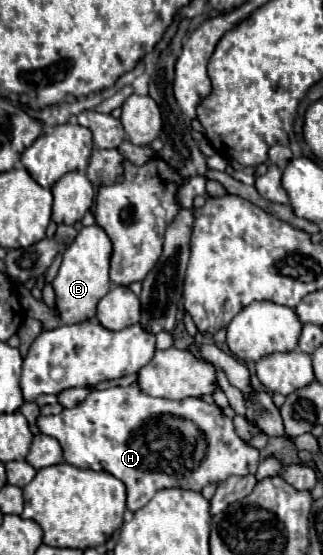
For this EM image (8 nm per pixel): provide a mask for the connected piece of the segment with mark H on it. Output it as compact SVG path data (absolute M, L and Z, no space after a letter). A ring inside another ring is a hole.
M136 384L132 386L116 386L116 388L106 388L106 390L90 390L88 398L84 402L80 402L78 406L70 408L70 410L62 410L58 416L38 416L36 420L36 426L40 428L42 434L46 436L52 436L60 442L62 450L64 450L64 460L76 468L88 468L88 470L104 470L104 472L110 472L112 476L116 476L118 480L124 482L126 486L126 492L128 492L128 500L126 500L126 508L130 512L136 512L140 510L142 506L146 506L146 502L150 502L150 498L154 496L154 492L162 490L162 488L184 488L184 490L194 490L194 492L200 492L206 484L220 484L224 482L226 478L230 476L246 476L246 474L256 474L256 468L258 468L258 462L260 462L260 454L254 446L250 446L248 442L244 442L236 430L234 430L234 422L230 416L222 414L222 410L216 406L216 404L208 404L200 398L184 398L184 400L168 400L168 398L154 398L154 396L148 396L148 394L142 394L138 390Z

